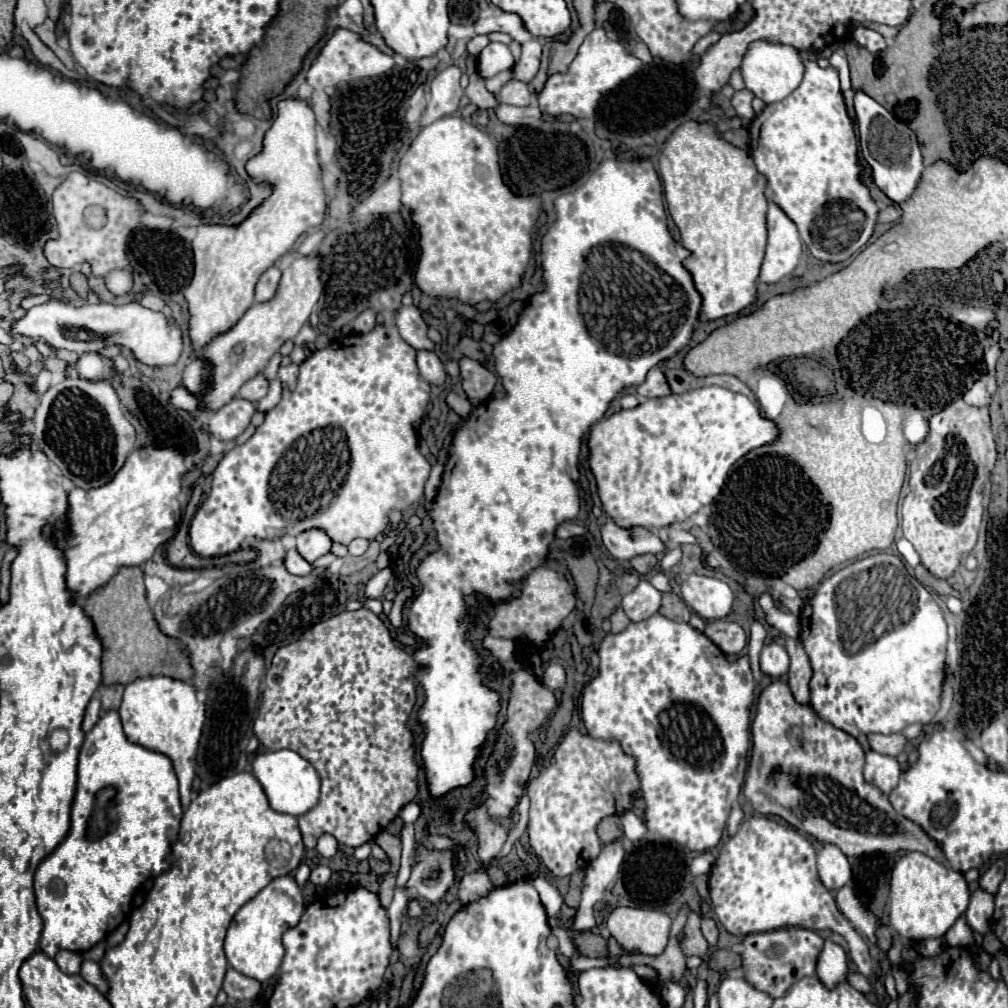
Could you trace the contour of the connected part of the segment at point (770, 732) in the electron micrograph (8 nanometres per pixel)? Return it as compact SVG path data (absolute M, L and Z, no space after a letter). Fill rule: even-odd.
M772 681L760 695L752 723L752 759L744 795L760 815L778 815L816 841L840 847L848 857L864 853L922 851L946 865L942 847L914 821L900 815L874 785L862 777L860 743L822 721L808 705L798 705L788 683Z

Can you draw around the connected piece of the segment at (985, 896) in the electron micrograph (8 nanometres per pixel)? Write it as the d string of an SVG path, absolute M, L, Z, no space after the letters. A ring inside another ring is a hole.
M976 889L966 909L968 925L978 933L986 933L990 929L992 913L994 913L994 897L982 889Z

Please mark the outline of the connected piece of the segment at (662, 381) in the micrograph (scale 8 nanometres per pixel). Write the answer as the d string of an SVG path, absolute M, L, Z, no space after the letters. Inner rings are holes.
M654 367L648 371L642 385L636 387L636 393L642 397L664 397L670 395L670 387L666 387L666 377L662 375L660 367Z

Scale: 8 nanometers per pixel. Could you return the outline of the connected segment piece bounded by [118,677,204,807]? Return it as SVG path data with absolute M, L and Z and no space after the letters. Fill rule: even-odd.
M170 677L136 679L126 685L118 715L130 743L162 753L172 761L174 773L180 783L180 803L182 807L188 807L194 781L194 761L204 725L204 703L196 699L194 687Z

